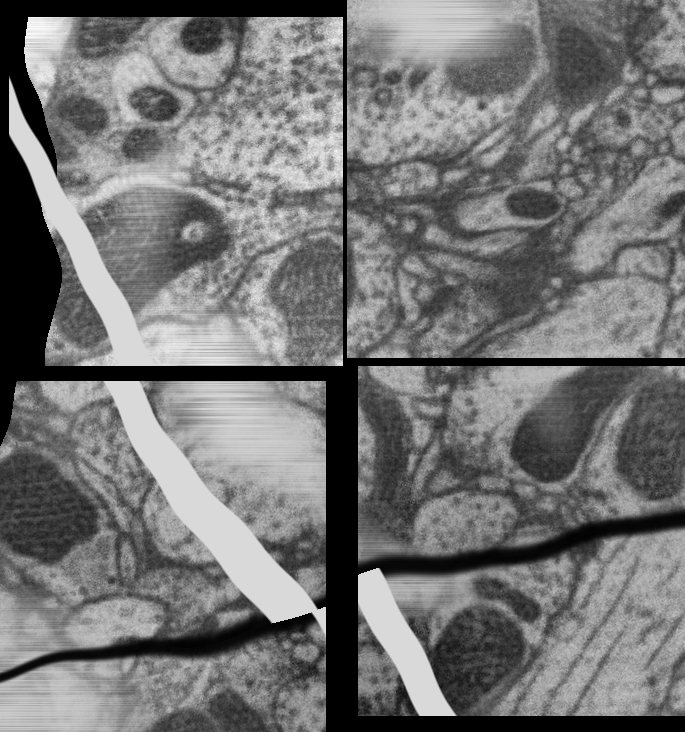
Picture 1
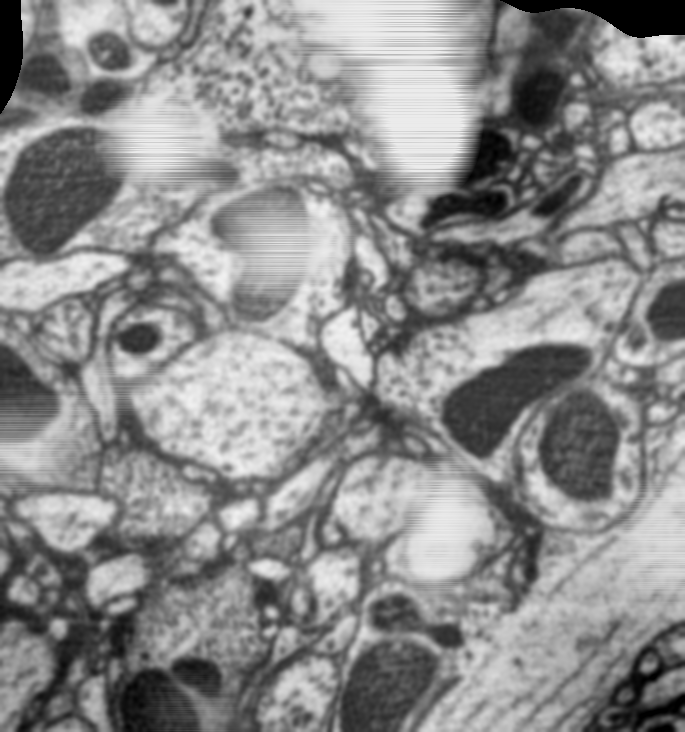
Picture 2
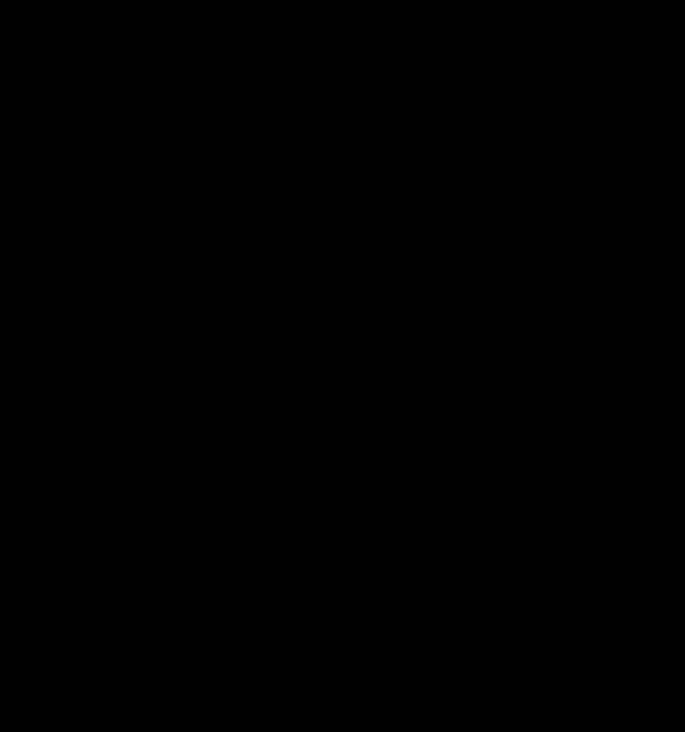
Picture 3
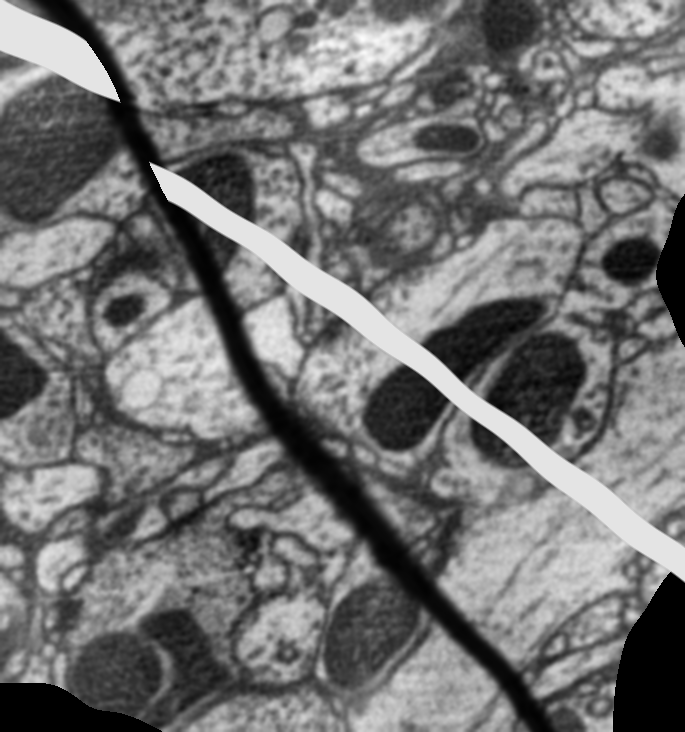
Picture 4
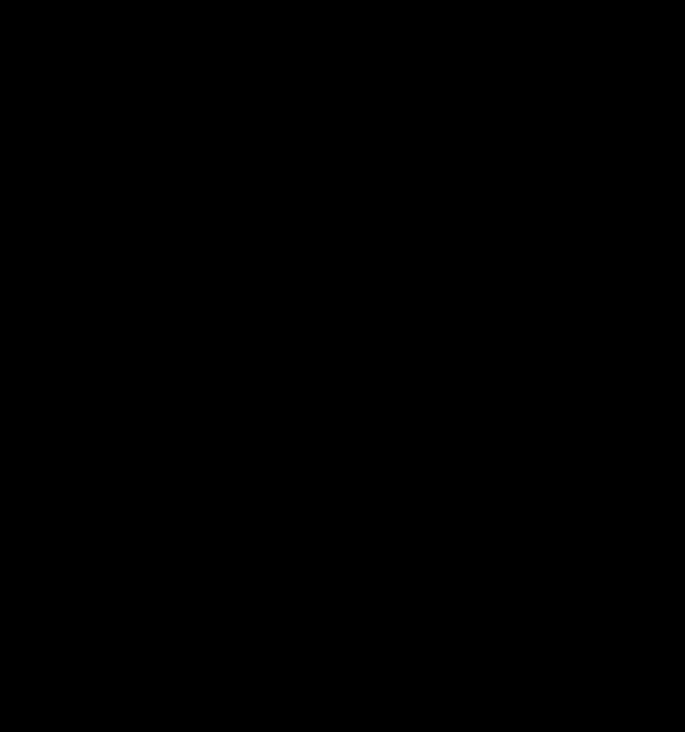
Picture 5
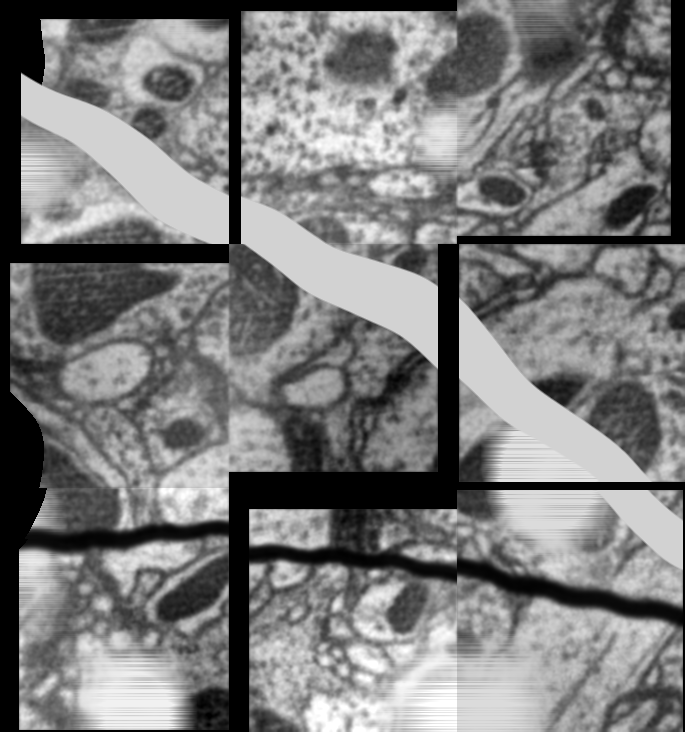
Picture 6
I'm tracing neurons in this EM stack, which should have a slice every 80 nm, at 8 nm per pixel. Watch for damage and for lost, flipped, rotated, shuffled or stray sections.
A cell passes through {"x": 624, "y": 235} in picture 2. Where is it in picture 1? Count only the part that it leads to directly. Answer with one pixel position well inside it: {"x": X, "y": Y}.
{"x": 684, "y": 273}

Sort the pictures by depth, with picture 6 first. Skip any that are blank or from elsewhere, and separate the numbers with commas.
6, 1, 4, 2

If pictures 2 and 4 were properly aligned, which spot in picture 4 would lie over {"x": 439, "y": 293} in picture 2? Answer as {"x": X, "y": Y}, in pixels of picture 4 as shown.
{"x": 410, "y": 239}

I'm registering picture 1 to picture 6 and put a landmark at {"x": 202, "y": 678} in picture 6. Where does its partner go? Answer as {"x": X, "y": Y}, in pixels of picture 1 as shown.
{"x": 172, "y": 698}

